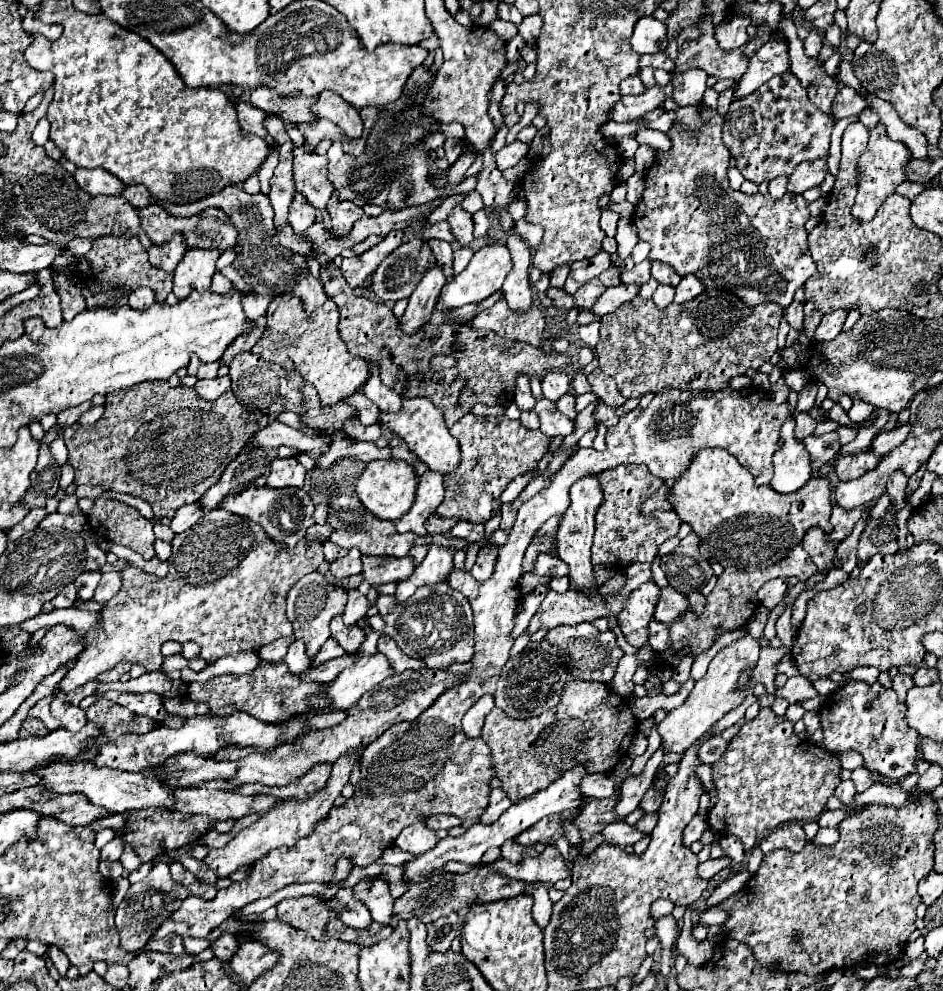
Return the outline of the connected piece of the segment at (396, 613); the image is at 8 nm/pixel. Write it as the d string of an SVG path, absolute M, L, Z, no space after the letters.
M418 588L416 594L406 602L394 602L392 596L380 596L376 602L376 608L382 620L386 622L382 632L390 636L404 654L426 662L432 670L448 668L454 662L468 662L474 654L474 624L472 624L470 604L460 592L452 588Z

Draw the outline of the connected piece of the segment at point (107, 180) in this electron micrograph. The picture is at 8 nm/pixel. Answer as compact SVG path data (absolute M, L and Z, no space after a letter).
M78 168L74 180L90 196L120 196L124 190L124 184L104 168Z

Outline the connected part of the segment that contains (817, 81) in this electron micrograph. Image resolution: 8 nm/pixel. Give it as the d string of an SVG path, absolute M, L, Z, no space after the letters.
M786 12L780 14L780 26L778 28L786 36L788 46L790 46L790 70L792 70L792 74L802 82L802 86L808 92L808 98L822 112L830 114L832 98L838 92L836 80L832 76L824 74L822 66L816 60L812 60L812 58L808 58L804 54L802 40L796 36L796 24L794 24L794 20Z

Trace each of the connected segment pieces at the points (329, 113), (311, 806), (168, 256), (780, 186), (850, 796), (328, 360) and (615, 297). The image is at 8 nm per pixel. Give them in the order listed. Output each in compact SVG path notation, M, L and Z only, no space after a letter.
M324 90L316 104L312 106L312 112L318 118L328 118L336 122L348 138L360 138L362 134L362 118L360 110L352 108L348 102L344 102L338 94L332 94L330 90Z
M364 748L352 750L350 754L342 754L338 758L338 762L332 764L332 776L330 776L330 780L328 780L324 790L320 790L318 794L314 794L312 798L308 798L304 802L300 802L300 800L284 800L284 802L280 802L278 806L274 806L272 810L262 814L260 820L254 822L248 830L236 834L224 848L210 850L208 856L204 858L204 864L212 872L216 872L218 878L228 878L236 868L254 864L258 858L262 858L264 854L268 854L274 848L294 846L296 838L302 838L304 834L312 832L312 824L314 822L318 822L320 818L326 818L328 810L334 806L334 800L340 796L342 786L348 784L348 778L350 778L350 772L352 772L354 764L358 764L362 760L362 752L364 752Z
M180 234L174 240L166 242L164 246L154 246L154 244L150 246L148 254L150 254L150 264L154 268L160 268L164 272L172 272L178 266L180 258L186 252L186 246L184 244L176 244L176 240L180 240Z
M776 178L776 180L772 180L768 184L768 194L778 200L780 196L786 194L786 182L788 182L788 178Z
M852 780L840 782L840 784L838 784L838 788L834 790L834 796L836 796L836 798L842 802L842 804L846 804L846 806L854 804L854 796L856 796L856 790L854 790L854 784L852 784Z
M276 296L268 306L266 320L268 322L262 338L254 344L252 352L282 366L284 370L298 372L316 388L322 406L332 406L352 396L368 380L366 362L362 358L350 356L344 340L338 334L338 306L332 300L306 316L300 298Z
M620 284L620 286L612 286L612 288L606 288L606 292L594 302L594 306L590 308L590 312L594 314L594 316L604 316L604 314L610 314L610 312L614 312L620 304L624 304L624 302L630 302L632 298L636 298L638 296L638 286L624 286L624 284Z

